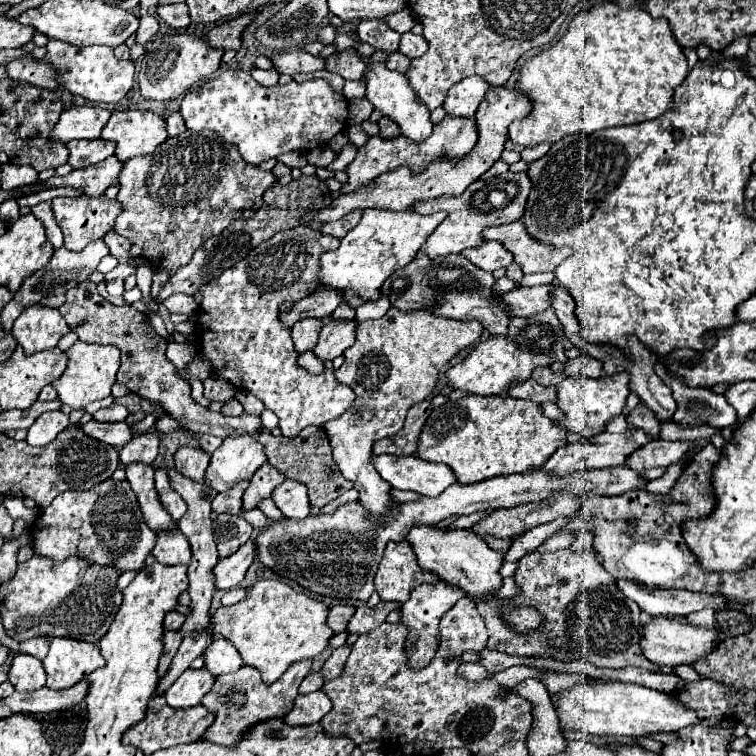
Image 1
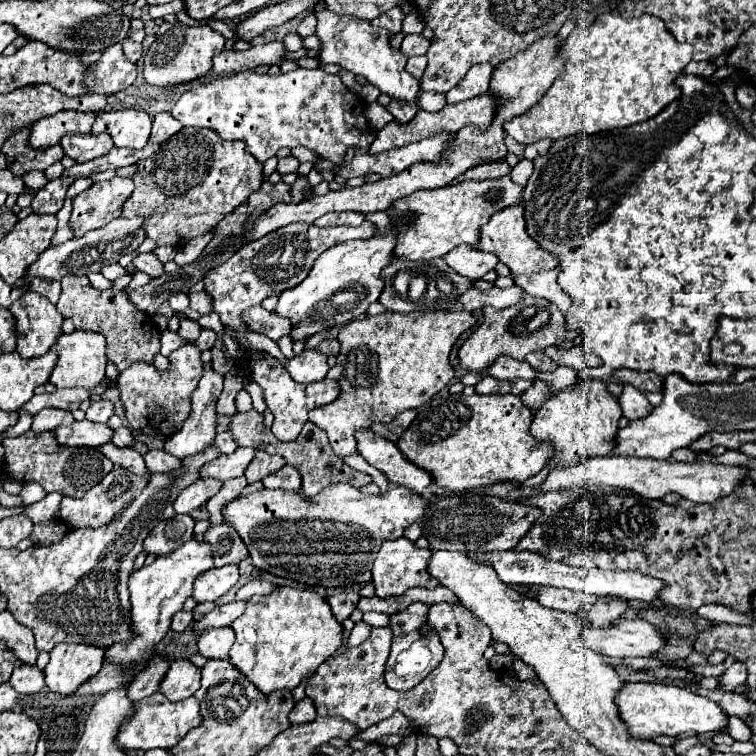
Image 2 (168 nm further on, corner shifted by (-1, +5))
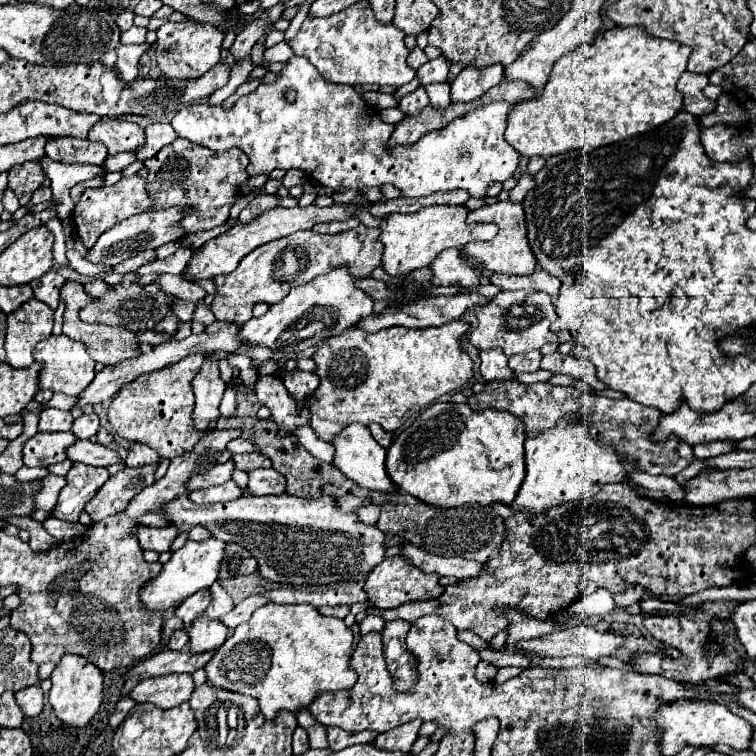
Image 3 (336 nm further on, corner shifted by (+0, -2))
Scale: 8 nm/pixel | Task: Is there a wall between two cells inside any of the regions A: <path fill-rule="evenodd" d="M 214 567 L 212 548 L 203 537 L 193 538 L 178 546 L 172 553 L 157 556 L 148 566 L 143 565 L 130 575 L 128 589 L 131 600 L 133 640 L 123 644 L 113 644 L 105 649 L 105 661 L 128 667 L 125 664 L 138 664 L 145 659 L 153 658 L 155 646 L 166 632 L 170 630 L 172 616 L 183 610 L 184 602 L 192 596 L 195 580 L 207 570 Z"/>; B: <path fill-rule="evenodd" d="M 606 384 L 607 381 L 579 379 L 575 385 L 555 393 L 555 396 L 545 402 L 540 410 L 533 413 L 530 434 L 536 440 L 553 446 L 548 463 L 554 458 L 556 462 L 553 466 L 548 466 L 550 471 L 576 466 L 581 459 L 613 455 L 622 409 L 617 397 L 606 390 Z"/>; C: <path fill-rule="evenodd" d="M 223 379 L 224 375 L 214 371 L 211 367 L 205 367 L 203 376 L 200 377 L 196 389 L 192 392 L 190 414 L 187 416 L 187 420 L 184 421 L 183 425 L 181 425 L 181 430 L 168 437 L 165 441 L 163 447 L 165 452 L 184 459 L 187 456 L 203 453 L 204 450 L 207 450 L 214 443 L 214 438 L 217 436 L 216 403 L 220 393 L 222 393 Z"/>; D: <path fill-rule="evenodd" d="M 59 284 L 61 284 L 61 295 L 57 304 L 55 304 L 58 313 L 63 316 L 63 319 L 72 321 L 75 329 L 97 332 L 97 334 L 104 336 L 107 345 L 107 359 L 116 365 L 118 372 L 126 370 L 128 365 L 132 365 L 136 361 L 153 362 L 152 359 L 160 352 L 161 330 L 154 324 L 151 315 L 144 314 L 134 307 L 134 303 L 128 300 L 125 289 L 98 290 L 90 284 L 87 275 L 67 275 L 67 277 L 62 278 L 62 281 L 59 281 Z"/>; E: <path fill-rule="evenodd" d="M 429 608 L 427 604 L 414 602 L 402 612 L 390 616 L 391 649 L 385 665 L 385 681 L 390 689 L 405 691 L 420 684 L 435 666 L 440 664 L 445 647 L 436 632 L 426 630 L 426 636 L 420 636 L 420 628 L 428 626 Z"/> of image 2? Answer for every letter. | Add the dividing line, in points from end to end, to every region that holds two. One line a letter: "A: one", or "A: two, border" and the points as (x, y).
A: one
B: one
C: one
D: one
E: one

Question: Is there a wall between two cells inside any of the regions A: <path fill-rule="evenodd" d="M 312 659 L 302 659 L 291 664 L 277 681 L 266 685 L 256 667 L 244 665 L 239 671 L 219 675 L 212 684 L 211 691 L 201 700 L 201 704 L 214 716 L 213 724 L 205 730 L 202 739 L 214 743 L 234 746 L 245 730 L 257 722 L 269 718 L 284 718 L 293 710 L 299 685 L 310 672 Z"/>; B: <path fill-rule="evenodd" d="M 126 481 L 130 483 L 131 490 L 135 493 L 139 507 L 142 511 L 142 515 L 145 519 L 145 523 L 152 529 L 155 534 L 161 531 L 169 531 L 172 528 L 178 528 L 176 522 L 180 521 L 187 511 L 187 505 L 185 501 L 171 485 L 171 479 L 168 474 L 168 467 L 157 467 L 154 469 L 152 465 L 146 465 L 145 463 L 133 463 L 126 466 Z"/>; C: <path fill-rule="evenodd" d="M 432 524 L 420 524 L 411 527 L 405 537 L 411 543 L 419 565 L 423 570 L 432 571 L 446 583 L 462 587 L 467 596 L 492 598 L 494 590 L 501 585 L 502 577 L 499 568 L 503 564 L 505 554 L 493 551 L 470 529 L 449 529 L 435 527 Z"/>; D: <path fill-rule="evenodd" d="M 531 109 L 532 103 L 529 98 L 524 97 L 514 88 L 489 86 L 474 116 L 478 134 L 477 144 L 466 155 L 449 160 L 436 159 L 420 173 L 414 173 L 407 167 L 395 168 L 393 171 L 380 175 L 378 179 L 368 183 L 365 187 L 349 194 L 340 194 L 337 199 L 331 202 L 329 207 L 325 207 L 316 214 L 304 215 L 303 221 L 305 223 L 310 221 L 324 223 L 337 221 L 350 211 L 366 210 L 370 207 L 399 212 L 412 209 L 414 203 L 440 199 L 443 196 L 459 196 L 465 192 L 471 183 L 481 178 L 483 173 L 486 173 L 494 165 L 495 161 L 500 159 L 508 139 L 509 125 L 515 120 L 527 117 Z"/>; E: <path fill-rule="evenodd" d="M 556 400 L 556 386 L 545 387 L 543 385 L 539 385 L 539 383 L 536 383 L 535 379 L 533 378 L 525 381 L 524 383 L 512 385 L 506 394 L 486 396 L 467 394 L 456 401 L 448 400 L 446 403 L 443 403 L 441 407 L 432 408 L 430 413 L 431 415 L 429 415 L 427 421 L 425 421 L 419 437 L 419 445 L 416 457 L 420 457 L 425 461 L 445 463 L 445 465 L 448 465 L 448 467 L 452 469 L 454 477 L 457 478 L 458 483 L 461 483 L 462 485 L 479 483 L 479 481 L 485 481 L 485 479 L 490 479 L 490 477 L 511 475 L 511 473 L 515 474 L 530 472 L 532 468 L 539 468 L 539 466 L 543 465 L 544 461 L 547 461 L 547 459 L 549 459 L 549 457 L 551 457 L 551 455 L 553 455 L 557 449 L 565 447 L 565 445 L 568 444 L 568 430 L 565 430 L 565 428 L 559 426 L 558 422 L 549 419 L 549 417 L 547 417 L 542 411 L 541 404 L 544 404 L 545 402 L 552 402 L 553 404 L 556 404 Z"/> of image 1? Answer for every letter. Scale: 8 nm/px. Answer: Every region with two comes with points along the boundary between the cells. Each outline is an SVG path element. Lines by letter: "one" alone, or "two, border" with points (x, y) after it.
A: one
B: two, border (154, 469), (153, 483), (159, 502), (175, 522)
C: one
D: one
E: two, border (507, 393), (518, 398), (529, 398), (540, 404)

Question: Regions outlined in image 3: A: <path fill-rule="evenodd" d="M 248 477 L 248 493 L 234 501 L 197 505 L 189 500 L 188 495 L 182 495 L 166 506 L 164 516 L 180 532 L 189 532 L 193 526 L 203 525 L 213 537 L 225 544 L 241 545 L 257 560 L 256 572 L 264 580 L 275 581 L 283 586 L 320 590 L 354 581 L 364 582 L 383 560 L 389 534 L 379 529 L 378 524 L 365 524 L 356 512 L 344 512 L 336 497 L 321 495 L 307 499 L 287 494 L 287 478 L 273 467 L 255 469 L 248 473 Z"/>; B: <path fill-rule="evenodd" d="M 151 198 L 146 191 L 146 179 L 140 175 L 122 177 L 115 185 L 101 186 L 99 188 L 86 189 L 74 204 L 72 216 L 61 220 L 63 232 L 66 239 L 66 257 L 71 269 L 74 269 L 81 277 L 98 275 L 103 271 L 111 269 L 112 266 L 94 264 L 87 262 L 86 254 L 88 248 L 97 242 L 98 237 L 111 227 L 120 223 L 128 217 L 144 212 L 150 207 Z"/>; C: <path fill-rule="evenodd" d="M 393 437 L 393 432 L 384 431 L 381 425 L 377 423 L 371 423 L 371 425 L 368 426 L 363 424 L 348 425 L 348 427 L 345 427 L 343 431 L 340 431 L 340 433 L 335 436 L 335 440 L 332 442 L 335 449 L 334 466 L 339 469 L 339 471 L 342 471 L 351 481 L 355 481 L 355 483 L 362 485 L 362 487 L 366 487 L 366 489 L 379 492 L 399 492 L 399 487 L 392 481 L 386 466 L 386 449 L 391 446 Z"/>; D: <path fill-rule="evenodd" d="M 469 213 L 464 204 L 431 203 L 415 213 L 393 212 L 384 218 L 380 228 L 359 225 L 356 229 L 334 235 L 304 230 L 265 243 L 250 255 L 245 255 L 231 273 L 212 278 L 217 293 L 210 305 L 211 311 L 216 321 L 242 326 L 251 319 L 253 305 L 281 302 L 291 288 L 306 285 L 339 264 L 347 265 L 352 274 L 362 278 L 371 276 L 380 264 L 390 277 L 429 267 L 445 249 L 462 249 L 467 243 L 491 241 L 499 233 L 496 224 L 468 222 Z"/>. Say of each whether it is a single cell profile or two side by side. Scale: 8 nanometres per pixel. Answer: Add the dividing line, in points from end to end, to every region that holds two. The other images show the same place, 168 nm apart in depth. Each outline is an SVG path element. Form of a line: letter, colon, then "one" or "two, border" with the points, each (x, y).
A: two, border (247, 493), (255, 495), (285, 493)
B: two, border (71, 217), (75, 233), (87, 248)
C: two, border (368, 425), (373, 438), (385, 450)
D: two, border (381, 228), (378, 239), (383, 245), (382, 263)

